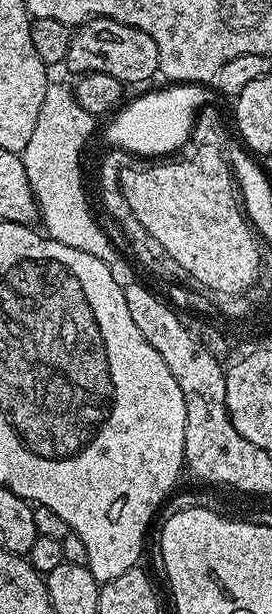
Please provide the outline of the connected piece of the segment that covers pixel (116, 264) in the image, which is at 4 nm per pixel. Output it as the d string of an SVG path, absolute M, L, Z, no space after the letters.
M52 81L45 92L45 104L41 104L41 116L37 116L37 128L33 128L33 137L25 144L21 155L29 184L39 204L42 229L47 237L77 248L77 252L89 252L97 256L113 272L113 280L124 288L136 281L131 266L115 251L111 238L95 223L91 215L91 206L87 203L87 194L83 191L83 174L79 171L79 153L83 145L91 138L95 130L96 115L85 112L77 104L74 89L70 85Z

